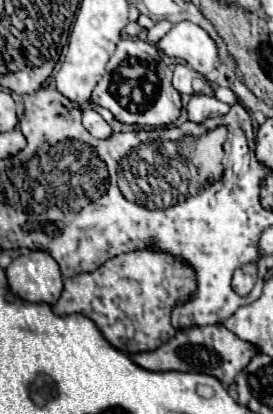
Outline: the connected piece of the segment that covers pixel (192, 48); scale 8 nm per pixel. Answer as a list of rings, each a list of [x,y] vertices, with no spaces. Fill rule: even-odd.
[[[181,21],[157,43],[157,49],[165,51],[169,57],[187,61],[197,73],[207,75],[219,67],[217,43],[209,37],[205,29],[195,23]]]

